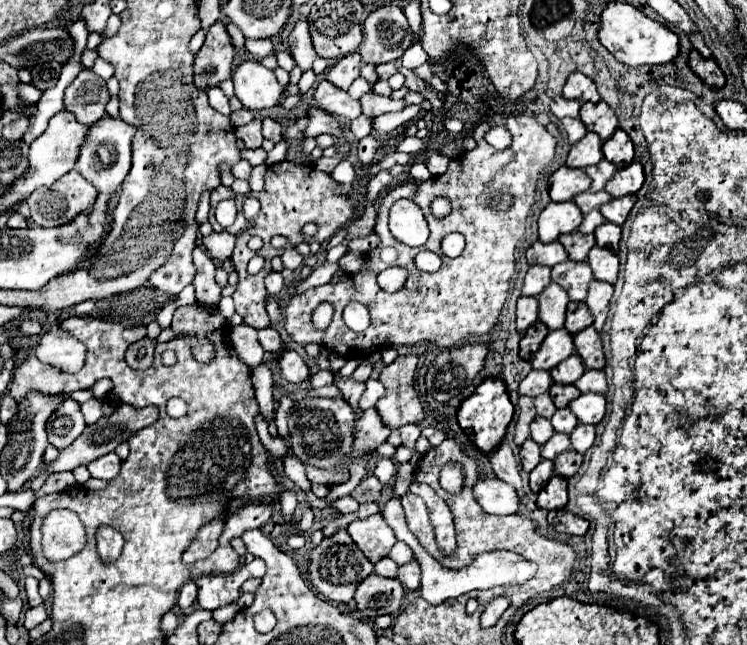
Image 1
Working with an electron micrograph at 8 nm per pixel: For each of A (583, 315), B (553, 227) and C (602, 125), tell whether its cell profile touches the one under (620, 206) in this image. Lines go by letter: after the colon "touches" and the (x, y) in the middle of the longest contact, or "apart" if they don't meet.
A: apart
B: apart
C: apart

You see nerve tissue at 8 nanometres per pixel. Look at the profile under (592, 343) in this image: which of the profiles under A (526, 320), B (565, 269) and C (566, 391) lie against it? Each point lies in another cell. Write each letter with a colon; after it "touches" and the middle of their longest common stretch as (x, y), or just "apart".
A: apart
B: apart
C: apart

